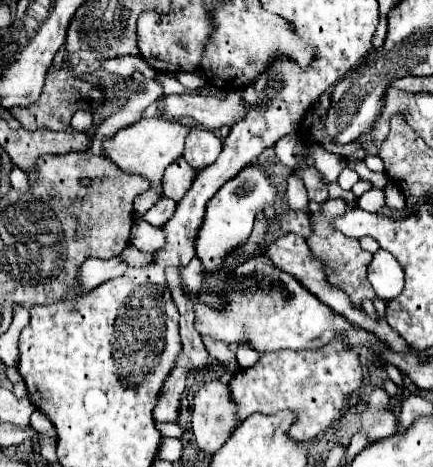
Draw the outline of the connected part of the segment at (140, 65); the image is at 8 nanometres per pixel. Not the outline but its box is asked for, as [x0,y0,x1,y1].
[101,56,155,78]

